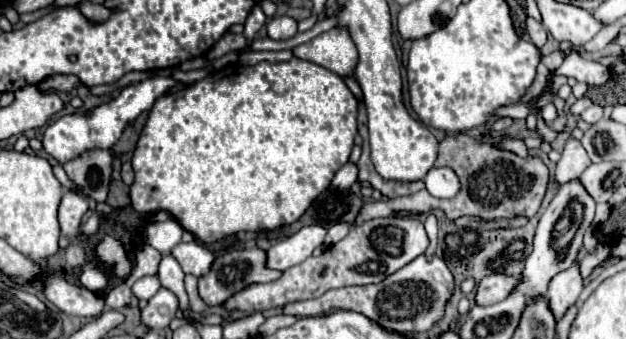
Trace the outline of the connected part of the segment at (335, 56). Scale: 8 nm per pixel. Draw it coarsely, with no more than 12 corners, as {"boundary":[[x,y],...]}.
{"boundary":[[331,29],[293,55],[341,77],[353,75],[357,49],[345,29]]}

